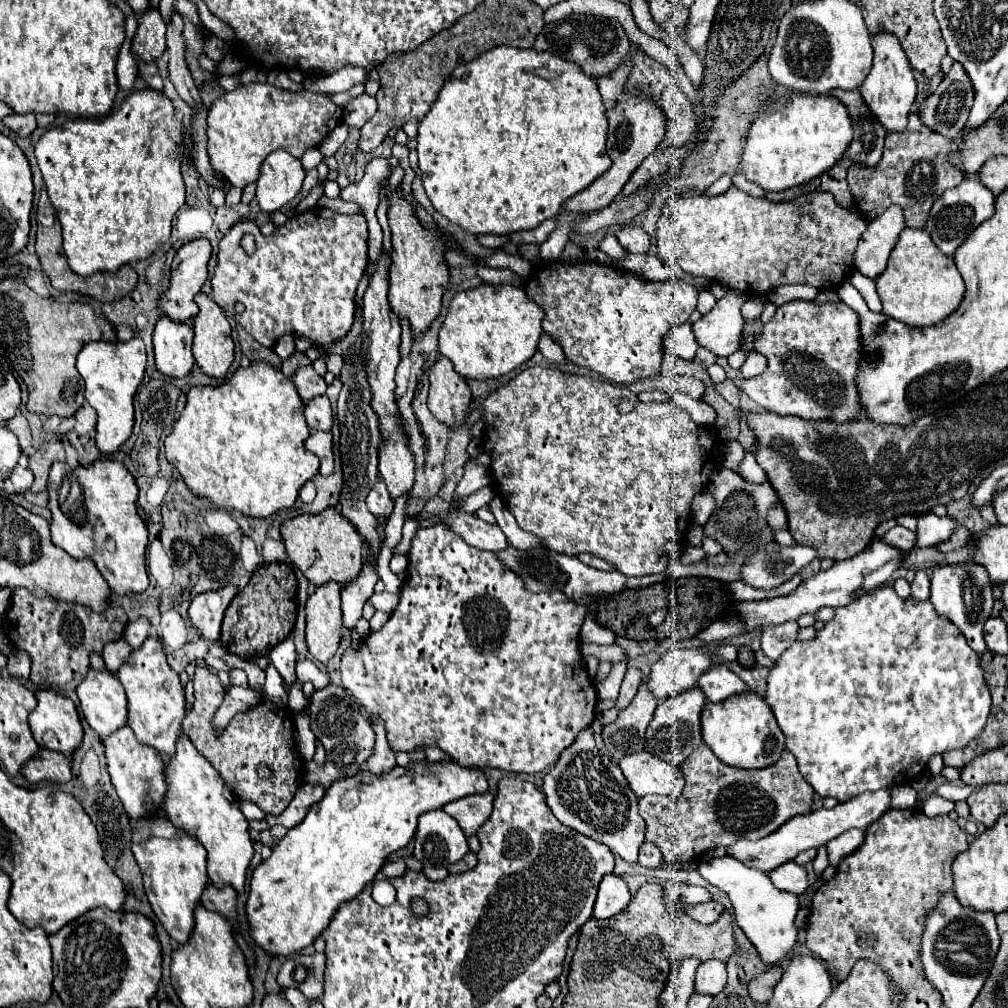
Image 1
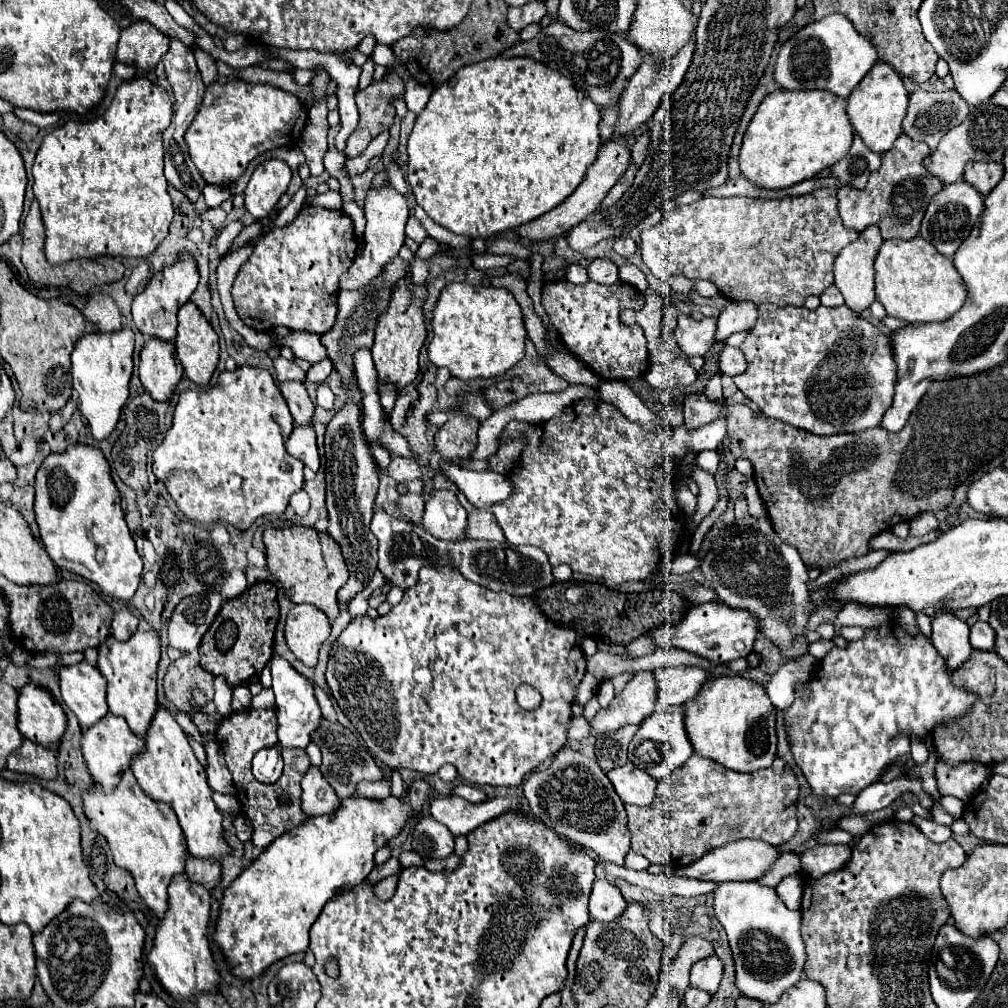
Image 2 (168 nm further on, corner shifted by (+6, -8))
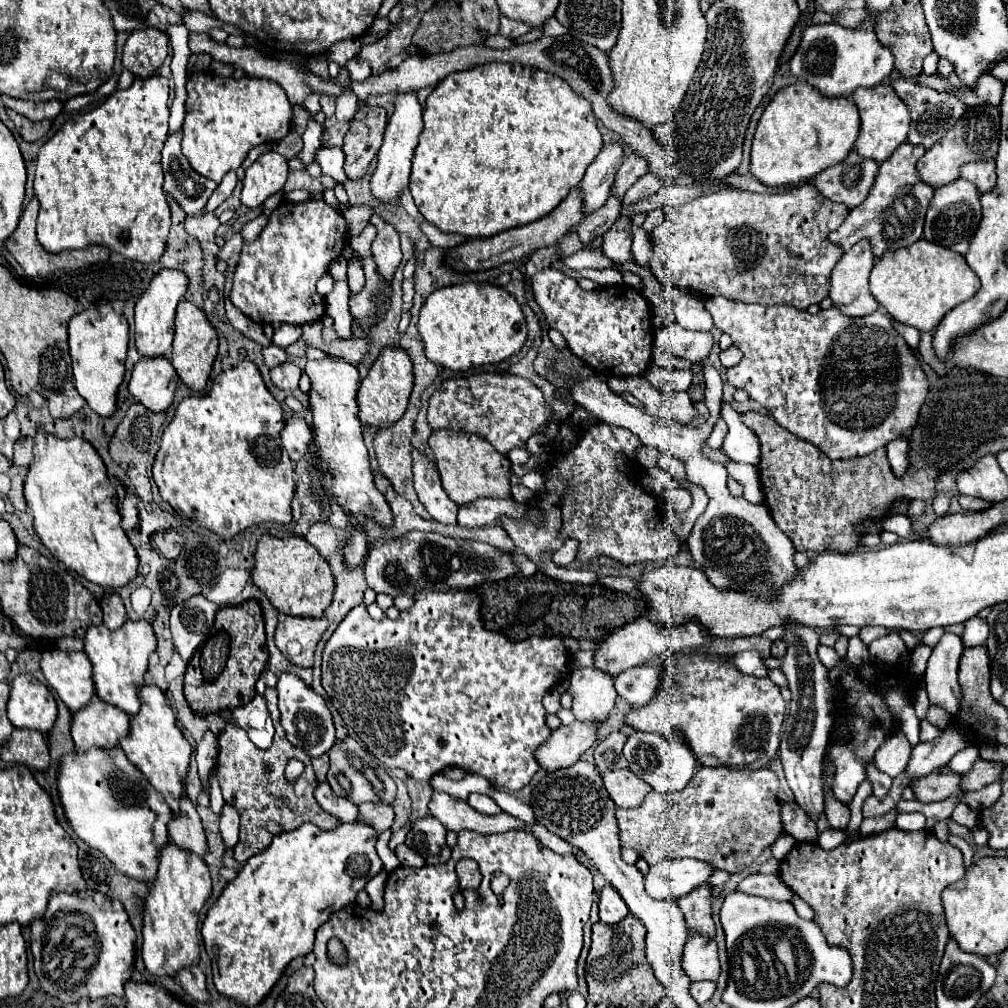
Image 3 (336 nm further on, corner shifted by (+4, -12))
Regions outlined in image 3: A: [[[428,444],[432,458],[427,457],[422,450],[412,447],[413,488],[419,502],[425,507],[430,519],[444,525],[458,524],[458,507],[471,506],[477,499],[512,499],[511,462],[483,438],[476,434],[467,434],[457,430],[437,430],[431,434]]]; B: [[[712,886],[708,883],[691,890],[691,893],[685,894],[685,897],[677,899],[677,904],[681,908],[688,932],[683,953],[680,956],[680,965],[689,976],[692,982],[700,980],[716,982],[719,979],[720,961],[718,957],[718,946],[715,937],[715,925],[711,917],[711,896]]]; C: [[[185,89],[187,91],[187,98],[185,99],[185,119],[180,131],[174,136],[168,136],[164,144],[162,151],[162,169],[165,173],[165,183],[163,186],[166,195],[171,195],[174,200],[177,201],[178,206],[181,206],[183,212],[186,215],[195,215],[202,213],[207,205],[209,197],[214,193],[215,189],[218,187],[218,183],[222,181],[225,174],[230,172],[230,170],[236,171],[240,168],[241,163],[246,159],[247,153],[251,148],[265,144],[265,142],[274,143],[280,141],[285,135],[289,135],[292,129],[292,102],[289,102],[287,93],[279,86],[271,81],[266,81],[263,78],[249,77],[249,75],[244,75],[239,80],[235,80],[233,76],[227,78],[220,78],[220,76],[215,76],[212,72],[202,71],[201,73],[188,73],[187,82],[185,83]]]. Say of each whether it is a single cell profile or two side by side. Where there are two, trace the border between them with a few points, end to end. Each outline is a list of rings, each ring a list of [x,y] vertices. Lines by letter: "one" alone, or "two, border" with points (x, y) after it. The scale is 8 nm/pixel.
A: two, border (432, 457), (439, 474), (442, 489), (458, 506)
B: two, border (688, 930), (696, 930), (713, 937)
C: two, border (181, 129), (181, 153), (197, 172), (218, 182)

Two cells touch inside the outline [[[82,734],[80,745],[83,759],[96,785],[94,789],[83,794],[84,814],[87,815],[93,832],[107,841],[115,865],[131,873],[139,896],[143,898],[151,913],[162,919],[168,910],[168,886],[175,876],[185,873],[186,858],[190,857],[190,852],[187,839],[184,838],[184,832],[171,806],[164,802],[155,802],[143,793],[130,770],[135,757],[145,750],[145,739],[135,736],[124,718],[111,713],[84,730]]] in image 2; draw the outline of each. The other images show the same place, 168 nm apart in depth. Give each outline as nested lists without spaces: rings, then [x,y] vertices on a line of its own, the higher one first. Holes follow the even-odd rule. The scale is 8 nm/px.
[[[111,713],[95,725],[91,725],[91,728],[84,730],[82,734],[80,745],[84,762],[87,763],[96,787],[102,791],[112,791],[116,788],[123,772],[131,769],[131,763],[134,762],[135,757],[145,750],[145,739],[135,736],[124,718]]]
[[[127,769],[126,772],[123,772],[118,786],[112,791],[102,791],[98,787],[94,787],[84,793],[83,809],[93,832],[107,841],[115,865],[131,873],[137,893],[143,898],[151,913],[158,919],[164,918],[168,910],[168,886],[175,876],[185,873],[186,858],[190,857],[187,839],[184,838],[184,832],[171,806],[164,802],[155,802],[150,796],[143,793],[132,770]]]

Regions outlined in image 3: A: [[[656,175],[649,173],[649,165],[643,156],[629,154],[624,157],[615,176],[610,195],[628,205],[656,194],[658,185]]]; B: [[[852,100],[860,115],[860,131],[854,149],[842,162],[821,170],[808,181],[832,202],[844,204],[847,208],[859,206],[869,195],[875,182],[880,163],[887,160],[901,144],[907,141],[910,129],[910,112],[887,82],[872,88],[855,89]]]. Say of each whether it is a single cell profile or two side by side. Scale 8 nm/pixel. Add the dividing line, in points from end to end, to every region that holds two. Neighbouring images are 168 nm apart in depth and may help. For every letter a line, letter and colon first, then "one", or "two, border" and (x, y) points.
A: two, border (648, 173), (644, 173), (624, 193), (622, 200)
B: two, border (854, 148), (862, 157), (867, 157), (879, 163)

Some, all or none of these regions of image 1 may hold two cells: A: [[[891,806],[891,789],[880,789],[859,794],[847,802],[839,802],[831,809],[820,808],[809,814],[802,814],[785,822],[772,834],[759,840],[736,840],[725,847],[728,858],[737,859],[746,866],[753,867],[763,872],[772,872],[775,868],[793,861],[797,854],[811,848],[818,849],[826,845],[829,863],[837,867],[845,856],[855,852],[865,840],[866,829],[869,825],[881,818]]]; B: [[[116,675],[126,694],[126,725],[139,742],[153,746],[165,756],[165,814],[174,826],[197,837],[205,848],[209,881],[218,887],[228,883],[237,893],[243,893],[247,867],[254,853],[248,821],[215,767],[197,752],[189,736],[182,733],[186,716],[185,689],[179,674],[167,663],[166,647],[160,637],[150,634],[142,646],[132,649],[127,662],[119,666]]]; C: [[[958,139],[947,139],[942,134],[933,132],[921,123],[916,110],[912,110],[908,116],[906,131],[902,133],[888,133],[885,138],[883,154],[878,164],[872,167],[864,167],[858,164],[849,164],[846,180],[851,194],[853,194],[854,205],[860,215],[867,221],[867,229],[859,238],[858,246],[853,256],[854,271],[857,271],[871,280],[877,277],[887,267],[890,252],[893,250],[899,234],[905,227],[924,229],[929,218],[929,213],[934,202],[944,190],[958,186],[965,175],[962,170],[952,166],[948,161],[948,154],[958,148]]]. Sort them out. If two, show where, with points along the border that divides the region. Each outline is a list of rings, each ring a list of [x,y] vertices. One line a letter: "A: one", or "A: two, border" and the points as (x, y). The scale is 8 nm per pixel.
A: two, border (865, 831), (860, 828), (851, 827), (836, 835), (826, 845)
B: two, border (182, 733), (176, 740), (172, 754), (165, 758)
C: two, border (867, 223), (891, 204), (895, 204), (901, 208), (906, 226)

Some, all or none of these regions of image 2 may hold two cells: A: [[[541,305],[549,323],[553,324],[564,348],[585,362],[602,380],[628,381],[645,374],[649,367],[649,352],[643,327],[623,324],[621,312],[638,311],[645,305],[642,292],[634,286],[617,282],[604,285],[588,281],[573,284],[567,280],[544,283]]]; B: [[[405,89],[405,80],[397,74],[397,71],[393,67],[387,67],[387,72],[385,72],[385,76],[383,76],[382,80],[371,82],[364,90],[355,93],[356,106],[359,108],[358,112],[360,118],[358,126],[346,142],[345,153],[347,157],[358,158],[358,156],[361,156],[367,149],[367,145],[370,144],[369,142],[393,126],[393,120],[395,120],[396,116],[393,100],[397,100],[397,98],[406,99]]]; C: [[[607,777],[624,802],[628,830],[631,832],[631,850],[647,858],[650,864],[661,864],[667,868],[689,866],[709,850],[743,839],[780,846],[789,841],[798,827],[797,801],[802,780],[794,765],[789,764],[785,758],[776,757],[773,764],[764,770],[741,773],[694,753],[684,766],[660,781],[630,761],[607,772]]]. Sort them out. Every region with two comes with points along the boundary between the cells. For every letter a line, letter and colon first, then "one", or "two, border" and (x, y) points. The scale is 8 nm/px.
A: one
B: one
C: two, border (659, 781), (655, 788), (654, 799), (648, 805), (624, 805)

